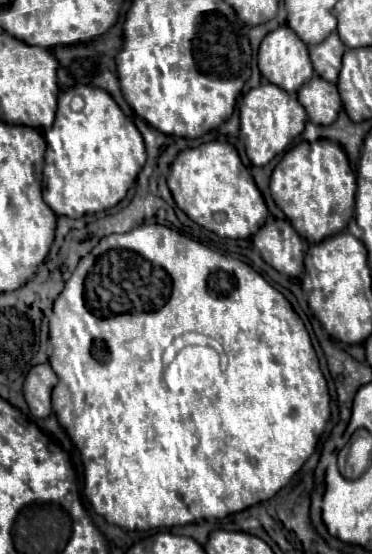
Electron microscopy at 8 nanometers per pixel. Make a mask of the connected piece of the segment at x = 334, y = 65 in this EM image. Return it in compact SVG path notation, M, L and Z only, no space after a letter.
M335 32L329 34L329 38L325 38L325 42L319 42L317 46L309 48L309 56L311 56L315 72L321 78L325 78L327 82L337 82L343 50L345 50L345 46Z

